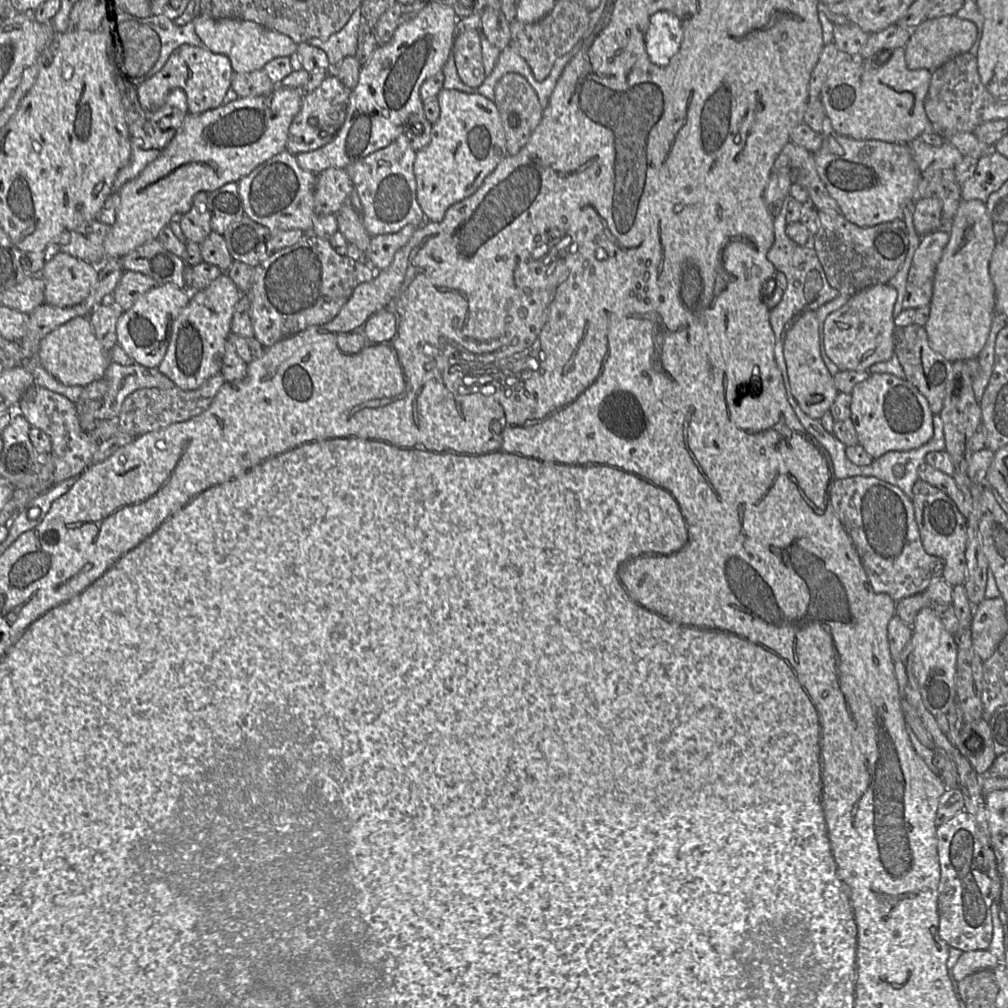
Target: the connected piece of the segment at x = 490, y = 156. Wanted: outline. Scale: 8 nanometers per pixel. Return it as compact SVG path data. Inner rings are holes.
M444 89L436 96L440 114L429 143L416 151L413 171L416 198L427 221L440 222L447 209L471 196L508 156L505 131L494 101L476 94Z

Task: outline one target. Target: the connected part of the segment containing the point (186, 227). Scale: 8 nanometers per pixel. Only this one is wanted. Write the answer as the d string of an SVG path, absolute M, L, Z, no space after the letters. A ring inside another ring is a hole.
M209 192L195 195L191 209L180 219L186 241L201 244L212 232Z

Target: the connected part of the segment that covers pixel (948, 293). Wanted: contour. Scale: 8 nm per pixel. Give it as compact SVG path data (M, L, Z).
M980 200L961 201L951 221L949 242L936 266L933 294L929 305L929 318L923 326L928 336L930 347L951 362L975 359L983 349L995 315L995 287L989 274L989 263L996 247L993 232L994 222L986 205Z

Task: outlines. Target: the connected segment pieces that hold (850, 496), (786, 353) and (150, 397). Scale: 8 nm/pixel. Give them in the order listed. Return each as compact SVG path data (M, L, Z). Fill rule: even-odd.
M868 476L836 479L830 490L830 501L860 557L875 593L886 593L897 602L923 592L933 582L942 579L944 562L924 550L915 520L913 503L898 487Z
M815 311L805 312L791 326L784 340L783 356L793 397L806 415L819 420L829 412L839 391L821 355L820 327Z
M216 373L194 390L183 390L177 386L170 389L155 387L138 389L128 395L122 404L118 414L119 431L137 437L141 434L156 431L173 423L198 416L210 406L225 382L223 374Z

